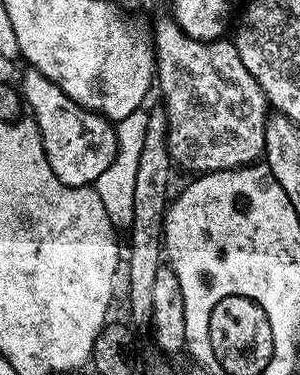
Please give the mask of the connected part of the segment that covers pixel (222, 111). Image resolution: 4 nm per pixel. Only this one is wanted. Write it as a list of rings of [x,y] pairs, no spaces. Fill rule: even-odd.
[[[176,21],[161,23],[151,31],[151,42],[155,48],[155,83],[161,87],[161,95],[165,98],[163,108],[166,113],[167,133],[166,145],[171,160],[185,171],[193,171],[194,176],[206,175],[212,171],[233,171],[236,167],[248,167],[260,160],[265,154],[265,120],[271,114],[268,99],[263,89],[251,73],[247,73],[247,65],[243,65],[243,57],[239,57],[236,42],[228,38],[189,39],[181,32]]]

